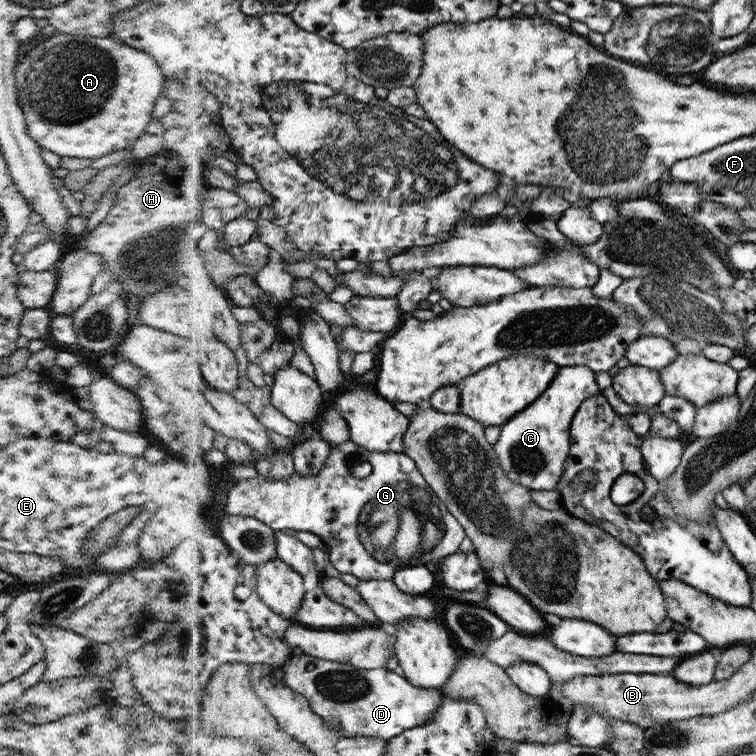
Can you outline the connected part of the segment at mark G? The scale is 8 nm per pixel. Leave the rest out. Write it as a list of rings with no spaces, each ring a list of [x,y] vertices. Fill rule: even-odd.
[[[350,440],[337,448],[330,449],[330,458],[324,463],[324,467],[314,475],[300,475],[298,471],[291,475],[289,479],[286,480],[270,480],[268,476],[264,474],[258,474],[258,477],[254,479],[243,479],[238,481],[232,489],[230,489],[228,499],[221,508],[226,508],[228,512],[226,514],[236,515],[236,516],[252,516],[258,520],[262,520],[265,524],[270,525],[275,528],[278,532],[281,530],[288,530],[288,528],[294,529],[296,531],[313,532],[319,535],[324,542],[328,544],[328,550],[330,552],[331,560],[338,567],[338,570],[346,574],[354,574],[361,578],[361,580],[394,580],[396,574],[399,570],[404,570],[405,568],[414,568],[417,566],[424,566],[432,560],[443,560],[444,557],[451,555],[459,550],[460,544],[463,544],[464,538],[467,534],[464,534],[464,527],[459,524],[459,520],[447,508],[444,501],[436,495],[436,489],[432,487],[426,475],[420,471],[420,465],[414,457],[406,454],[405,452],[373,452],[368,448],[363,448],[359,446],[356,442]],[[364,462],[370,462],[373,466],[373,471],[371,475],[365,478],[358,478],[354,476],[354,466],[358,464],[364,464]]]

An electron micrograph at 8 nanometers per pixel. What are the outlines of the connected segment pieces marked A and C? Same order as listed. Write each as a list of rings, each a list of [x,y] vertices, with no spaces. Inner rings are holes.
[[[57,32],[24,54],[14,72],[18,104],[24,112],[28,134],[40,146],[60,156],[95,160],[117,150],[132,150],[142,133],[155,128],[152,111],[157,98],[162,95],[164,71],[152,55],[131,48],[114,37],[95,38]]]
[[[582,365],[560,368],[556,380],[535,403],[500,426],[499,440],[494,445],[500,468],[512,481],[530,490],[556,490],[570,451],[570,424],[584,400],[600,392],[594,369]]]

